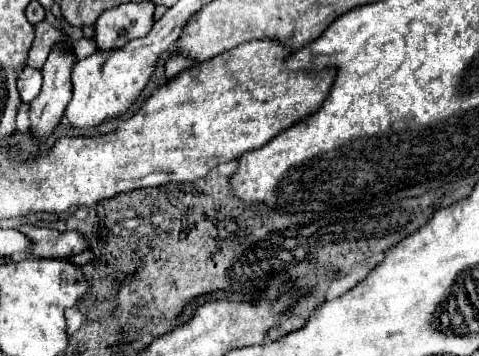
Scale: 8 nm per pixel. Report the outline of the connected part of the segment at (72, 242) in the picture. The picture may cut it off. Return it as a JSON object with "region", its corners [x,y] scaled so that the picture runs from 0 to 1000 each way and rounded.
{"region":[[[44,635],[40,646],[69,674],[69,719],[77,725],[148,725],[186,702],[182,669],[165,652],[123,652],[69,635]]]}

